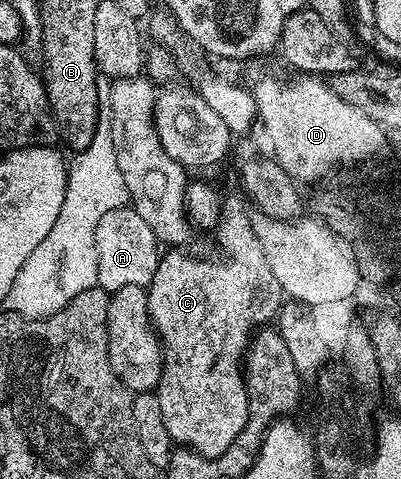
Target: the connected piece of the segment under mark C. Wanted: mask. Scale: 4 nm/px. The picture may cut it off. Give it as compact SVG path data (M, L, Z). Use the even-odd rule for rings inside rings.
M241 196L239 197L228 199L226 197L221 202L221 217L216 228L218 257L193 257L192 254L186 253L190 251L183 251L178 247L171 248L159 256L156 275L152 275L146 289L150 322L154 324L154 330L158 333L158 338L162 340L162 378L156 392L160 399L160 412L164 415L164 427L168 427L168 435L175 446L185 447L205 457L224 455L224 451L228 451L228 447L232 447L236 435L240 435L240 431L244 431L244 427L248 423L248 399L250 398L246 390L244 376L246 346L250 344L250 338L255 331L269 326L277 318L284 304L284 294L280 283L276 283L276 275L272 275L272 267L268 267L268 258L264 255L264 247L260 247L260 239L256 239L251 214L249 212L246 214L247 202Z

